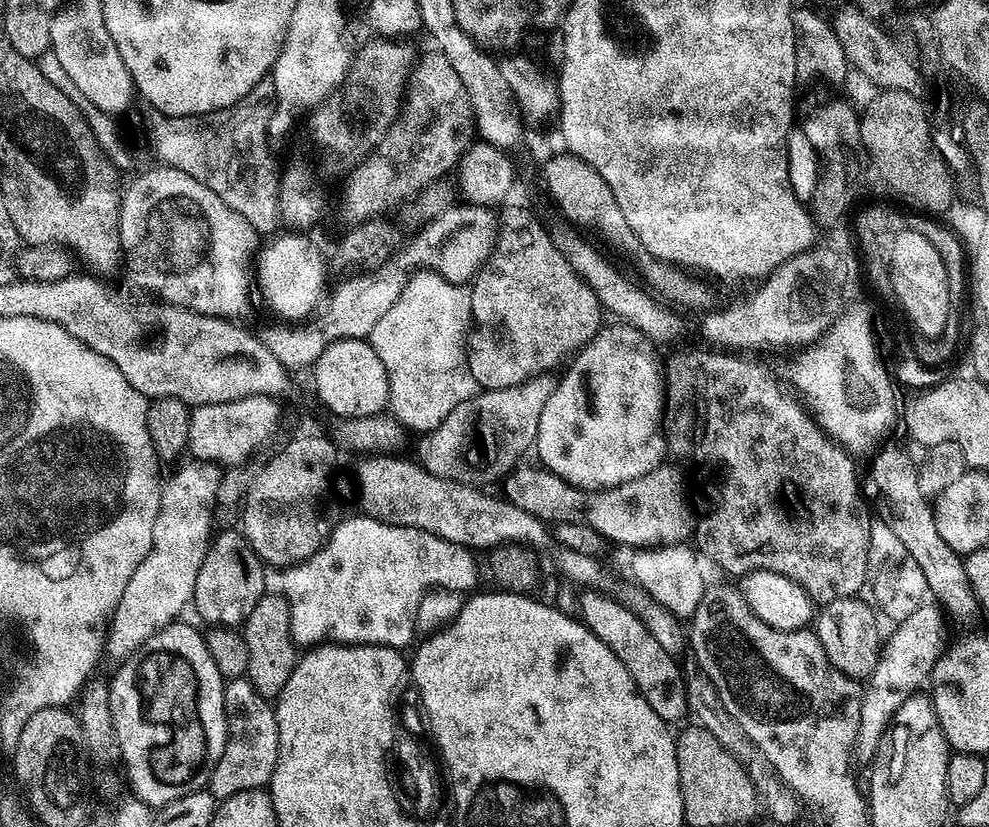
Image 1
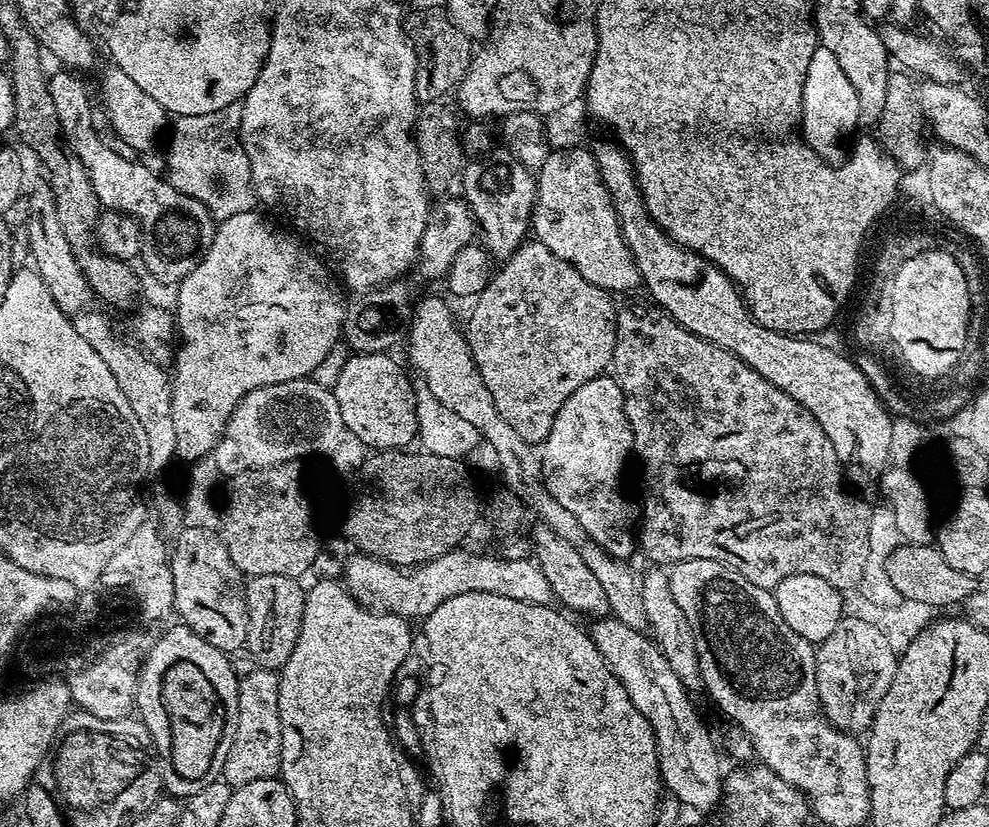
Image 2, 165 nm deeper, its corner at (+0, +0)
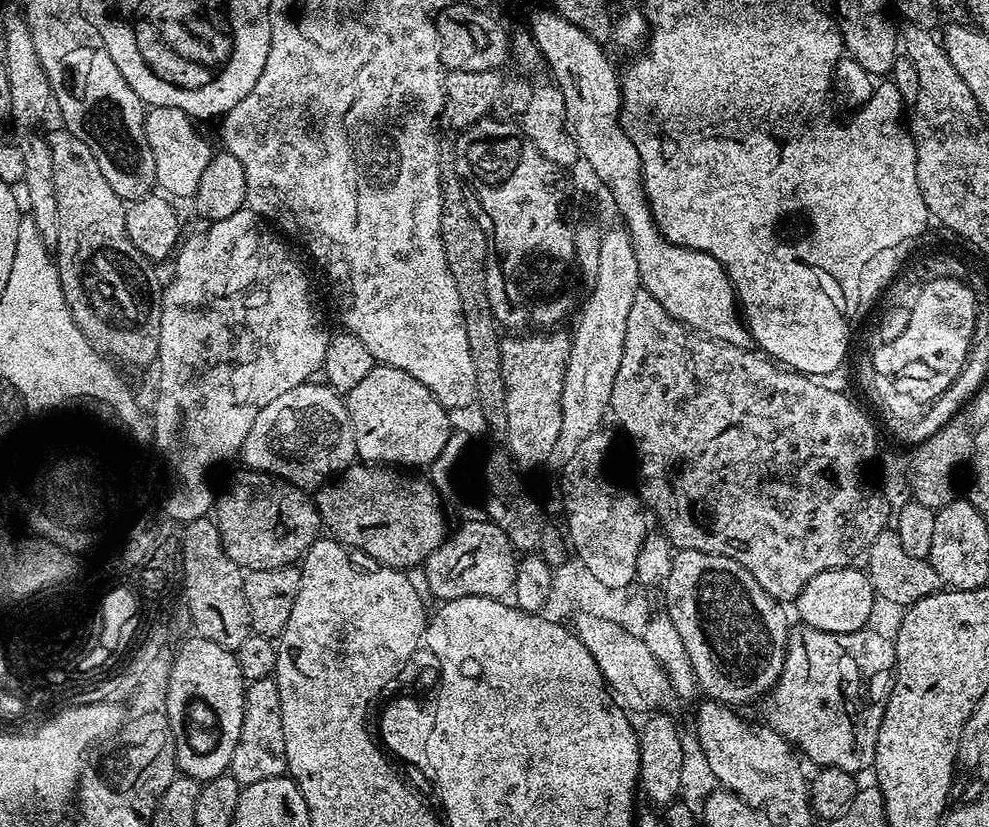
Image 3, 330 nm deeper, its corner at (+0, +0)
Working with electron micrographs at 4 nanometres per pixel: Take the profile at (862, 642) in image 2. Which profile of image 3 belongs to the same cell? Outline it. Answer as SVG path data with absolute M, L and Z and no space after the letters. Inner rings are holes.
M800 626L789 635L788 647L784 654L784 665L782 674L776 680L776 687L770 693L772 699L772 709L768 712L767 727L784 737L789 744L795 746L801 753L805 752L810 759L816 763L816 766L837 767L838 770L848 771L853 774L859 774L863 768L871 769L876 758L876 743L878 742L878 730L882 726L884 717L884 706L888 703L888 694L892 691L892 682L894 679L894 669L896 667L896 646L891 639L888 640L880 632L868 632L861 630L859 632L823 632L814 630L807 626Z

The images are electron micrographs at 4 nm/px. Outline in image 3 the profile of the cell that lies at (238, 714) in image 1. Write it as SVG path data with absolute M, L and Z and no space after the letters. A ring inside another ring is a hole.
M275 679L251 681L244 689L244 713L230 774L241 786L287 773L286 738L282 734L282 698Z

